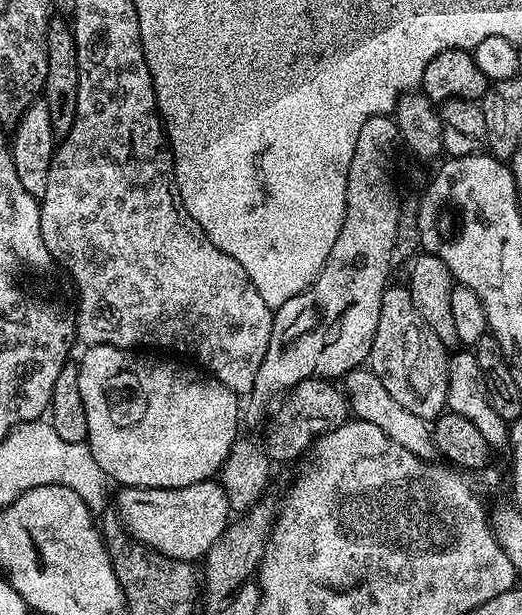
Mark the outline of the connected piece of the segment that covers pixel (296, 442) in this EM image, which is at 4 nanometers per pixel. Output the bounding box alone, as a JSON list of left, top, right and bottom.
[266,379,350,463]

